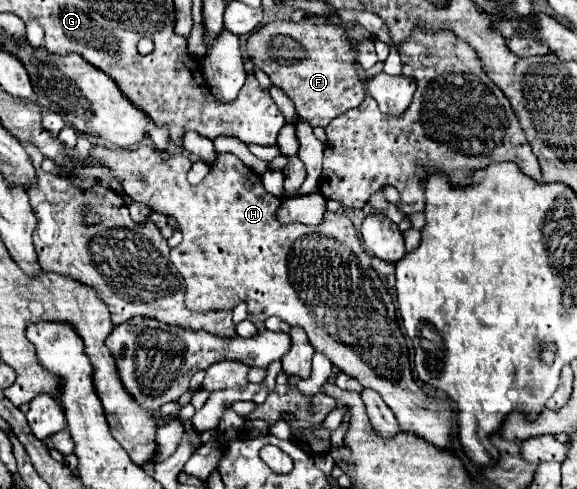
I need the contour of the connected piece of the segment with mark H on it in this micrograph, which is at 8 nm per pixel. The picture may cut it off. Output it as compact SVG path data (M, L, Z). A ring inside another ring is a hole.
M140 145L134 151L92 147L90 155L96 163L110 167L112 173L120 177L124 193L136 203L148 205L152 211L176 219L184 241L172 249L170 261L186 281L184 299L188 309L194 313L234 309L238 301L244 301L248 305L248 315L258 321L266 321L270 315L276 315L290 327L302 327L314 351L326 355L334 367L358 379L366 389L376 391L394 411L404 431L412 431L418 437L432 441L436 447L448 449L456 413L448 401L440 401L438 405L438 399L428 397L412 379L406 339L398 327L392 297L378 273L370 267L372 257L364 251L364 247L360 249L360 239L354 231L354 225L344 213L326 213L320 225L282 225L276 219L276 211L282 199L270 195L262 185L262 177L248 169L232 153L218 155L216 165L198 185L190 185L186 179L186 173L192 165L188 157L162 155L152 145Z

